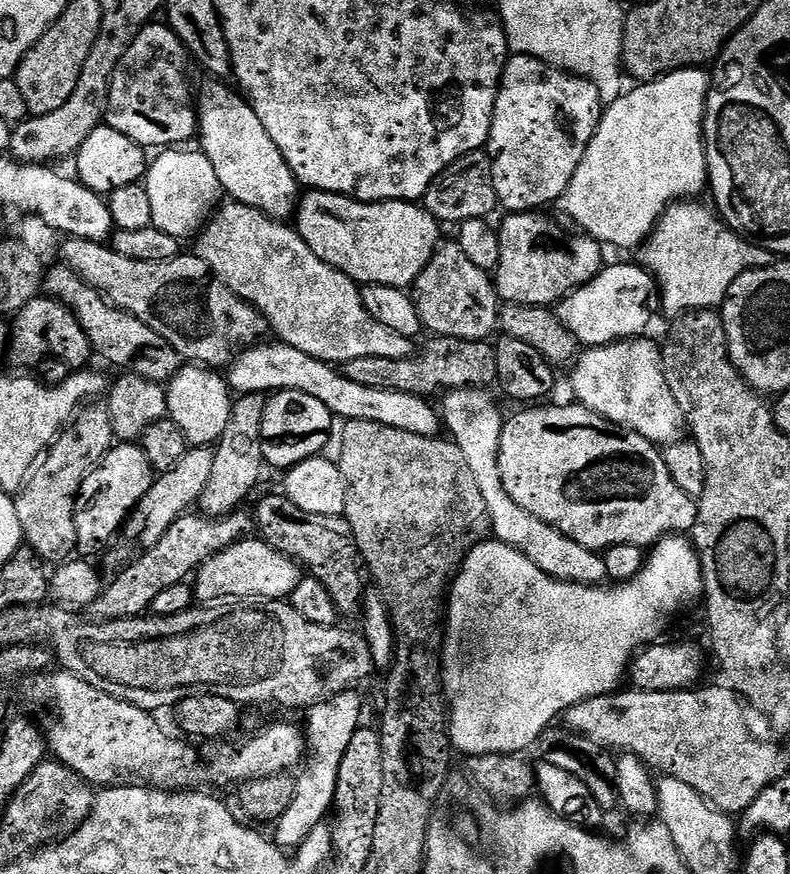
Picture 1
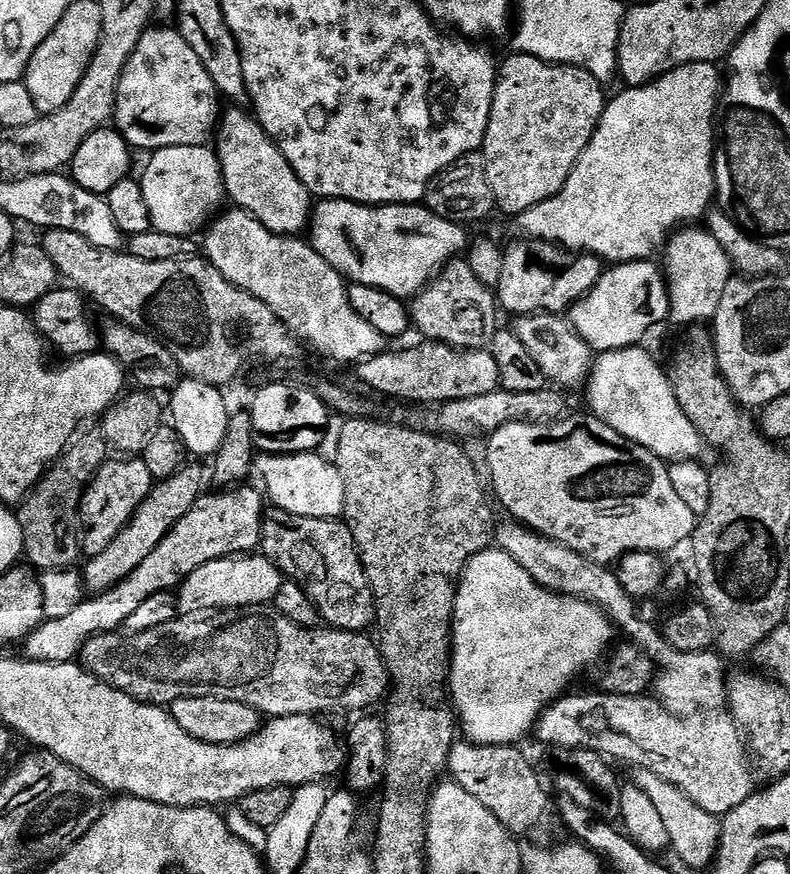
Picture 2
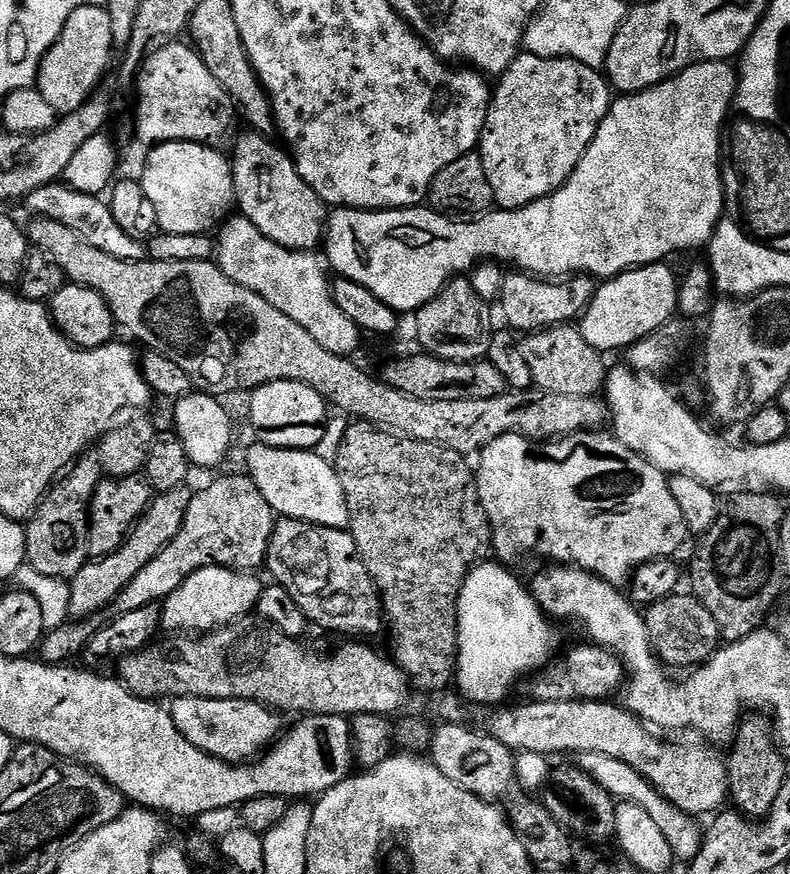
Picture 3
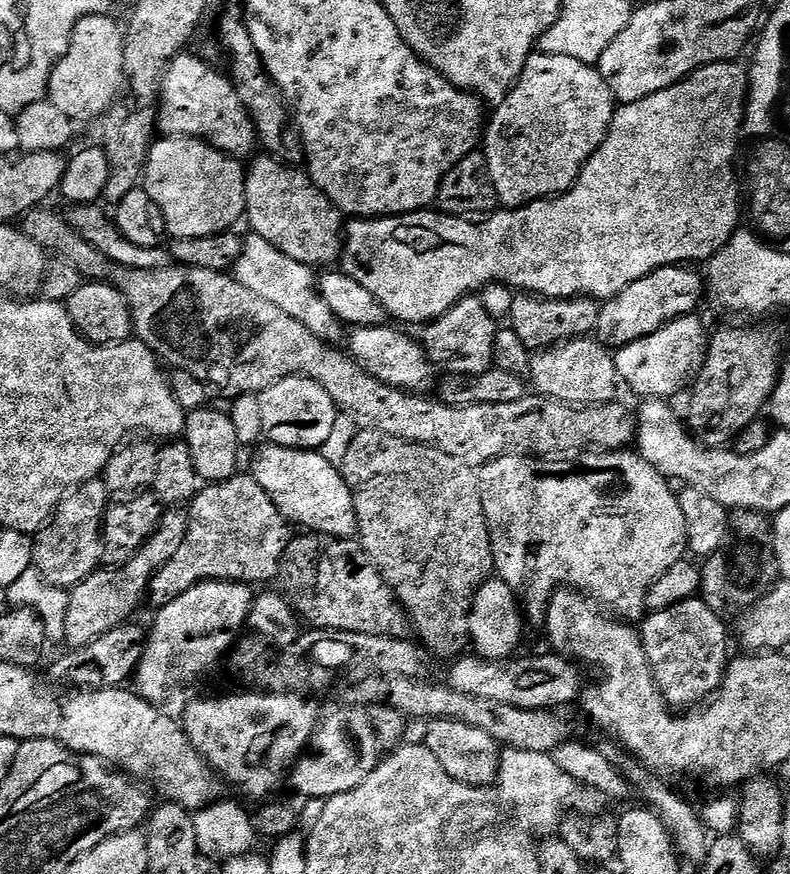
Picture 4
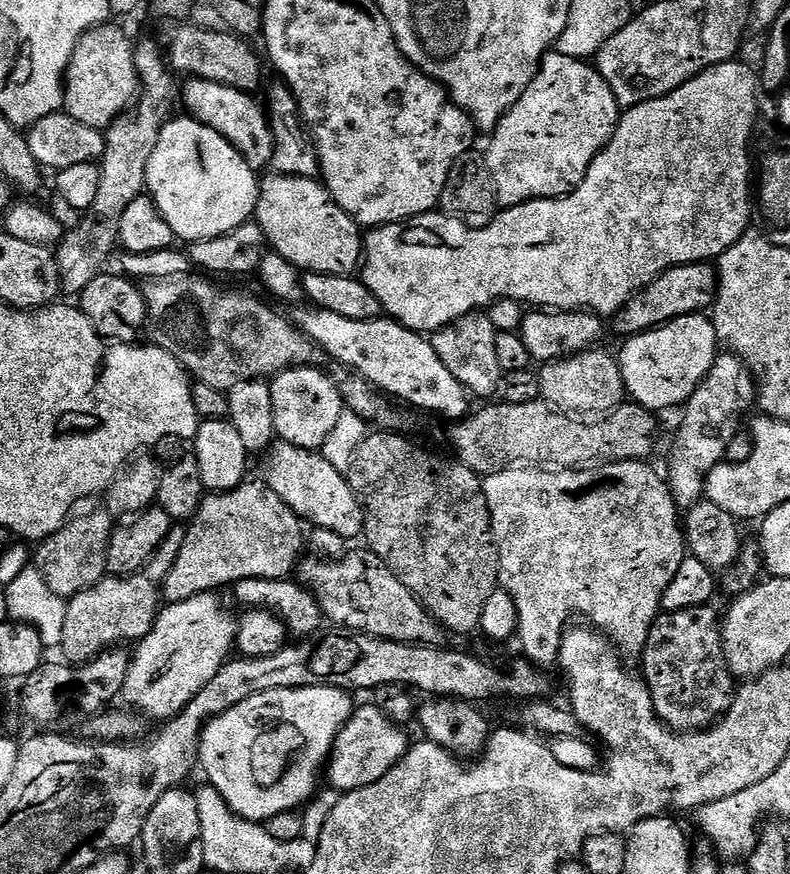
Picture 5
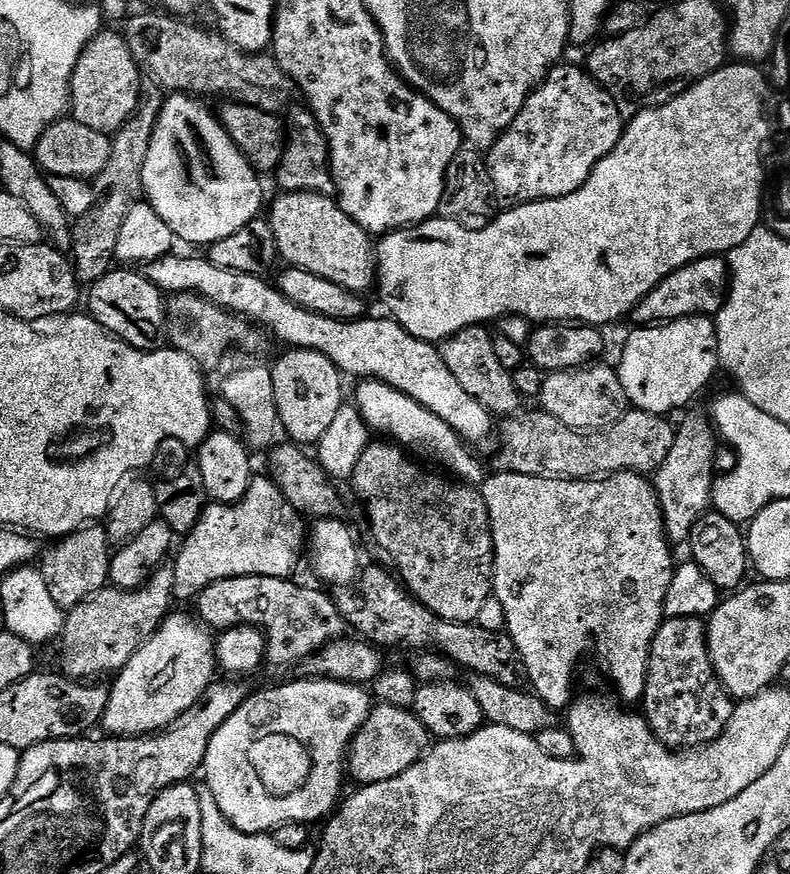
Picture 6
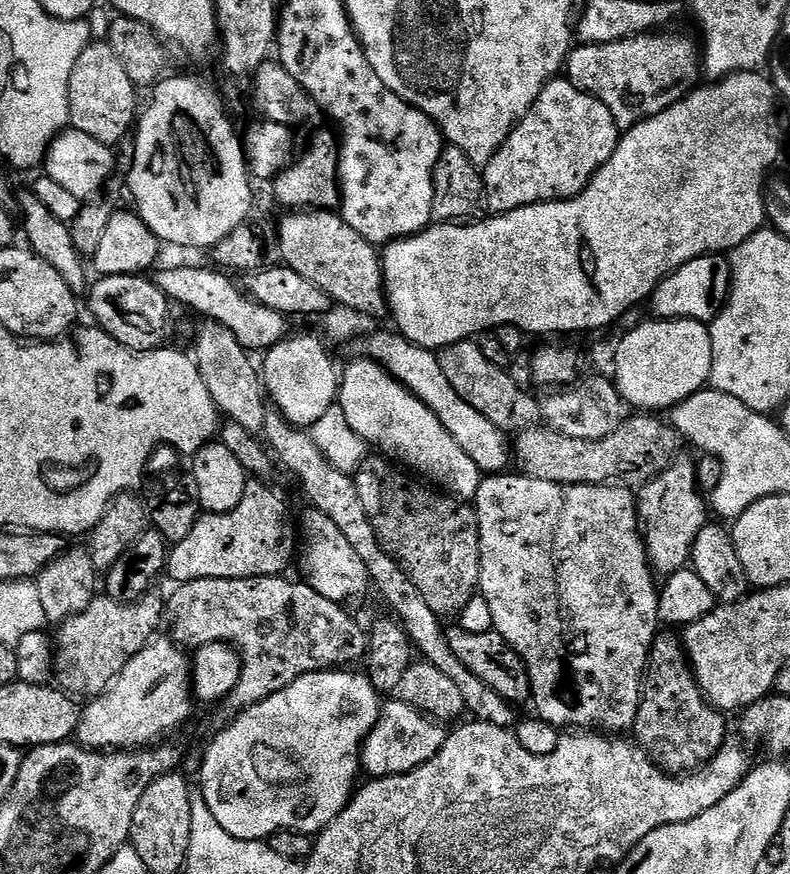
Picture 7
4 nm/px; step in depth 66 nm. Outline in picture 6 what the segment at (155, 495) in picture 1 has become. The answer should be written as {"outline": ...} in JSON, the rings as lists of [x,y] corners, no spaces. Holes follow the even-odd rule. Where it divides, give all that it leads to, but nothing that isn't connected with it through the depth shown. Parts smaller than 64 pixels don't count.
{"outline":[[[161,566],[134,592],[105,586],[99,588],[93,596],[86,598],[78,606],[67,609],[64,617],[64,631],[58,640],[61,656],[59,667],[63,675],[81,682],[92,682],[97,678],[104,678],[100,676],[111,677],[113,674],[119,674],[126,666],[126,662],[130,662],[134,653],[160,629],[160,623],[163,622],[164,617],[169,615],[171,608],[168,607],[174,604],[173,584],[174,574],[171,567]]]}

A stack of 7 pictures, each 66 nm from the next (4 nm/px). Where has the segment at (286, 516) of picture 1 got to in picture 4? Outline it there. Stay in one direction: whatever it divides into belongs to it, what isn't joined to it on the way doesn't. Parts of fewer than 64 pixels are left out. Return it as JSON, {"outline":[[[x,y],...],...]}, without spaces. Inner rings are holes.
{"outline":[[[311,531],[300,535],[304,536],[293,535],[289,539],[280,570],[299,615],[312,623],[309,625],[399,640],[409,635],[408,613],[355,539],[340,539]]]}

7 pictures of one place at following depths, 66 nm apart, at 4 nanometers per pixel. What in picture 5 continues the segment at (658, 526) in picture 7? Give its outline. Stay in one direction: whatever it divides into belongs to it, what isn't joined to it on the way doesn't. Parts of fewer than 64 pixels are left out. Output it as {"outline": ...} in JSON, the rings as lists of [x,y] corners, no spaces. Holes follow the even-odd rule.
{"outline":[[[717,355],[698,390],[694,390],[687,404],[683,405],[684,417],[680,420],[680,433],[676,436],[672,457],[668,460],[666,483],[672,491],[677,509],[690,509],[699,500],[705,499],[704,482],[708,474],[724,460],[726,448],[737,434],[736,423],[740,415],[755,404],[756,381],[748,367],[734,355]]]}

